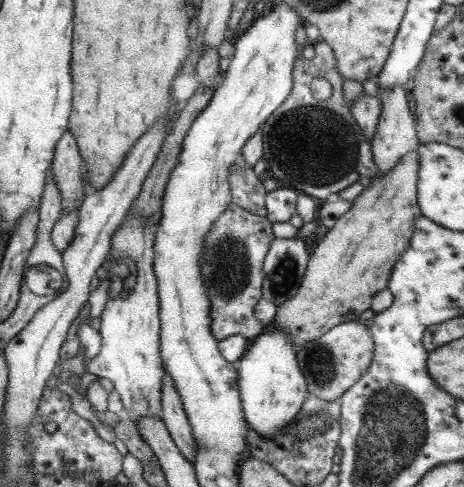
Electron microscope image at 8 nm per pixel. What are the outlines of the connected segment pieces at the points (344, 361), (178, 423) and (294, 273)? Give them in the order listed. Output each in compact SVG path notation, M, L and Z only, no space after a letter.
M356 320L332 327L332 330L320 338L296 346L296 351L298 352L298 364L301 365L302 372L308 380L309 394L322 397L322 400L334 401L355 385L362 378L362 375L369 370L370 364L373 362L374 338L370 328L364 325L364 321Z
M168 371L162 375L162 407L160 407L160 417L173 436L175 444L181 450L182 455L195 464L196 454L193 453L195 438L188 417L182 407L178 389L174 387L174 379Z
M298 237L274 240L268 258L265 259L262 299L278 308L296 296L310 257L305 243Z

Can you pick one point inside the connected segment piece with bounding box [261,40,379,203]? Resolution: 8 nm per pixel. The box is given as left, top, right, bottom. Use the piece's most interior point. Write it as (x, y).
(316, 147)

